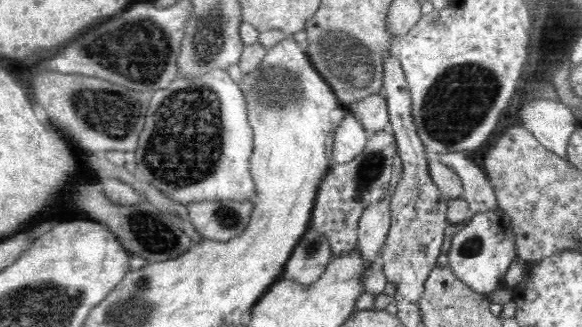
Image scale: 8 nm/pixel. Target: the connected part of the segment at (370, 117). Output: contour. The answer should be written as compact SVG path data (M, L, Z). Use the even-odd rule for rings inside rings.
M382 85L380 94L368 96L365 100L352 106L355 116L359 118L363 128L369 131L369 135L384 129L384 127L389 127L389 111L384 93Z

